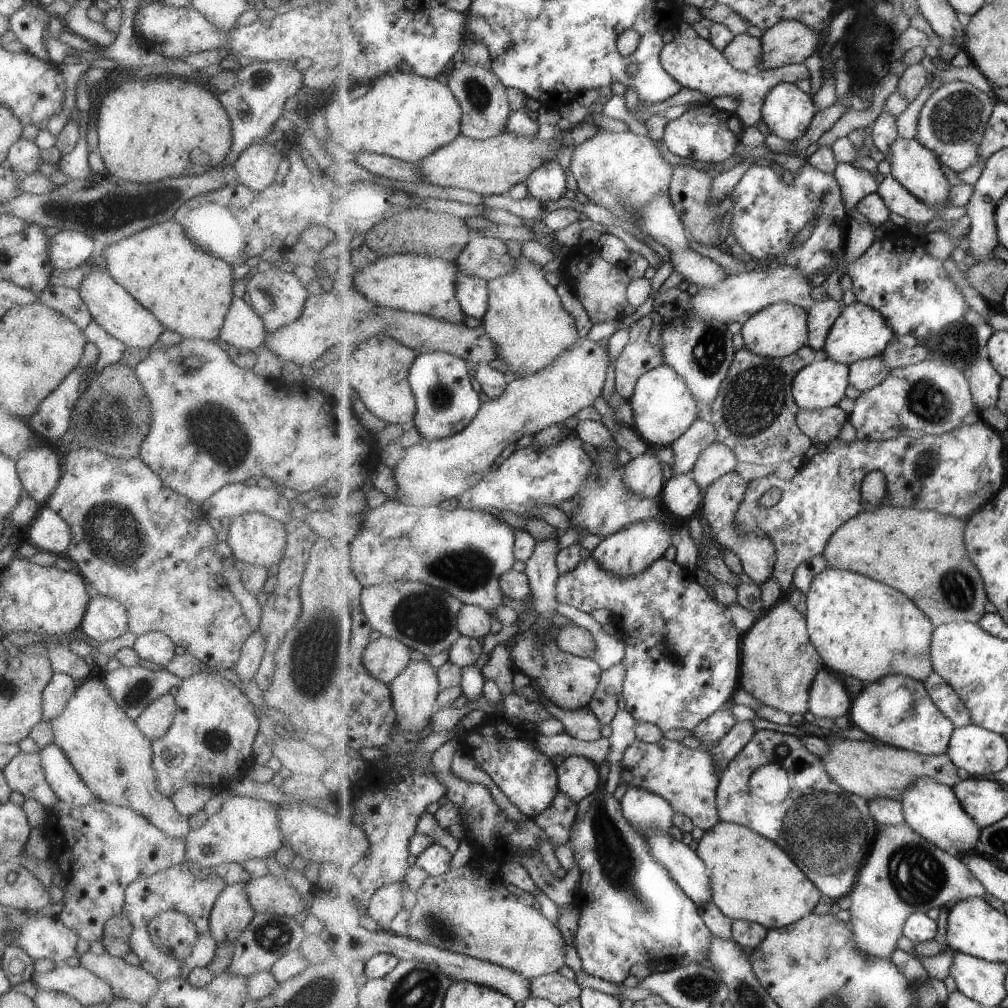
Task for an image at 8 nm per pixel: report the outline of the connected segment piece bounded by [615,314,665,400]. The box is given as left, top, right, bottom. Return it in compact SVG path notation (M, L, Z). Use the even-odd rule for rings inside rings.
M649 314L630 326L629 342L615 362L615 392L623 399L630 400L635 384L647 371L665 363L662 348L657 350L647 342L653 328Z

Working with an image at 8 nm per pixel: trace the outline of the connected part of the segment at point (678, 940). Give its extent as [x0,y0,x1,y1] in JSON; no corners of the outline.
[568,787,714,984]

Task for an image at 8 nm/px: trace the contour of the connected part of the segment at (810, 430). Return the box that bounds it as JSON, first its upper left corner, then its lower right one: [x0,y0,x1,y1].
[798,405,850,446]

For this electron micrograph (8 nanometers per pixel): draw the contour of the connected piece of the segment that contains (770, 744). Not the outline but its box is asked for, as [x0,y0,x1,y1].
[718,729,880,900]

